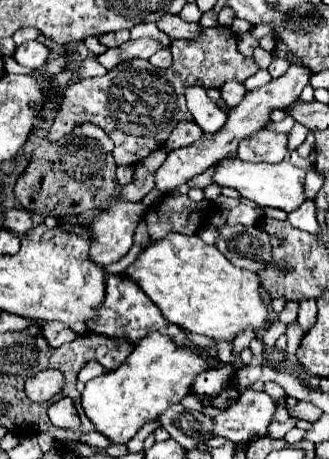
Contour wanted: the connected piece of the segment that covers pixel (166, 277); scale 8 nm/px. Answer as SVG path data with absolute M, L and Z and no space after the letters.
M167 234L159 242L149 244L137 260L121 272L123 278L133 280L145 294L147 298L161 310L163 318L187 332L193 334L203 334L209 338L219 338L219 340L233 340L239 330L261 330L263 324L269 318L269 306L261 298L259 292L259 276L233 266L215 246L205 244L199 236L185 236L185 234Z

